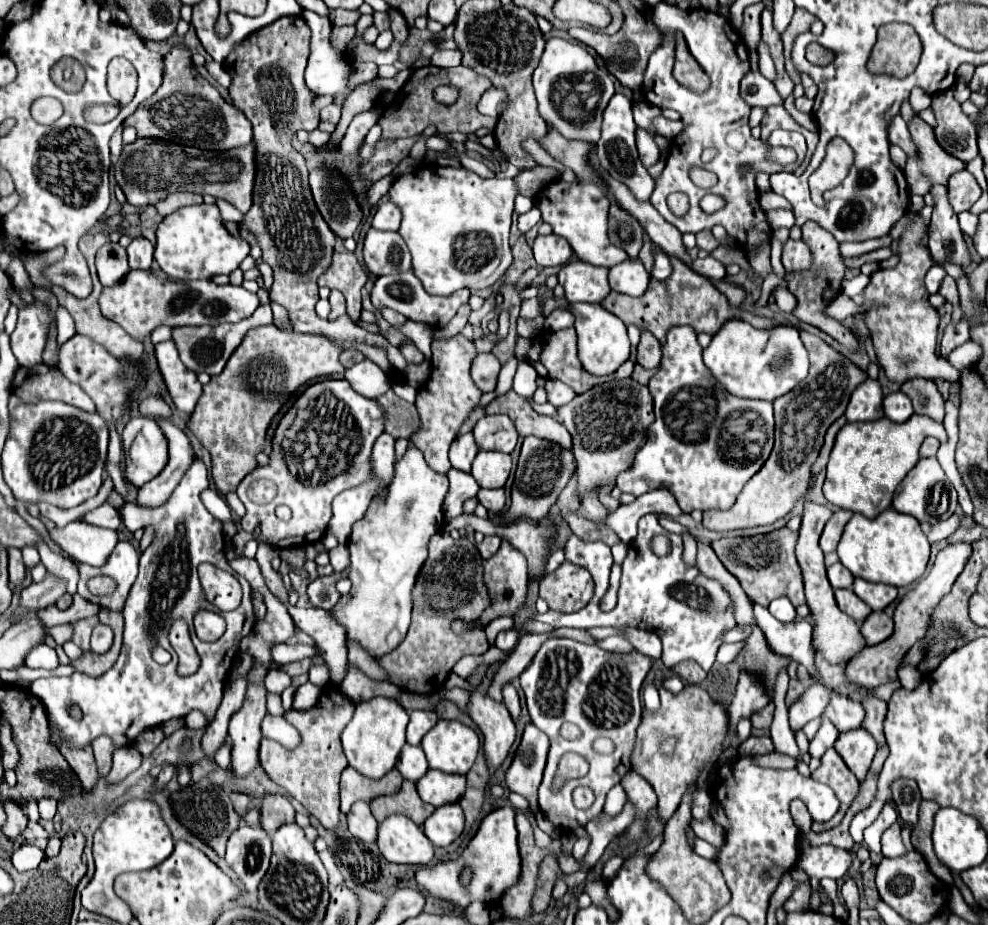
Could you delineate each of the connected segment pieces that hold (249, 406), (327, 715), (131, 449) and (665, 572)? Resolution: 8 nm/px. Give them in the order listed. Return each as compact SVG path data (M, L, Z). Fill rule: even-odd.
M274 325L250 329L242 345L232 353L226 369L214 375L198 399L188 427L212 455L212 479L216 489L226 495L258 467L256 455L264 451L266 431L272 419L294 391L316 377L330 377L336 371L342 375L340 353L344 349L326 335L302 335L282 331ZM276 331L276 333L270 333Z
M326 685L322 689L320 701L306 711L288 711L286 719L298 729L302 741L296 749L286 749L278 741L262 739L260 745L260 765L268 777L280 785L290 797L300 801L310 815L314 815L328 831L336 831L340 823L340 797L338 783L340 773L348 767L348 761L342 753L340 733L346 723L352 719L354 703L340 691L338 685Z
M132 417L122 431L124 447L124 475L126 479L142 487L154 479L168 461L168 443L160 427L150 417Z
M646 515L638 523L638 535L632 541L632 547L622 563L622 581L618 589L618 605L612 611L602 611L600 601L608 591L608 573L610 573L610 559L608 551L602 547L602 541L586 543L572 535L564 545L566 561L584 567L590 571L594 579L594 597L590 603L576 611L576 613L560 613L548 609L546 613L532 613L534 621L548 623L552 627L576 627L576 629L590 629L590 627L640 627L646 631L656 633L662 639L662 663L666 667L674 667L680 661L696 661L704 671L710 671L716 661L716 651L722 643L722 633L734 627L734 615L730 609L728 595L714 583L712 591L700 591L694 585L698 577L696 567L686 567L682 561L682 537L676 533L666 531L658 523L658 515ZM664 535L670 541L670 553L660 557L652 551L652 539ZM716 589L716 591L714 591Z

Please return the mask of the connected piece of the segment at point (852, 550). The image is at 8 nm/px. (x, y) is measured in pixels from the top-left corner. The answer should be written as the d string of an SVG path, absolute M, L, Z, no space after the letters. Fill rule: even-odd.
M894 509L880 513L876 519L854 515L844 527L838 543L840 563L854 575L874 583L886 583L894 587L908 587L922 577L930 557L930 543L920 529L916 517L902 515Z

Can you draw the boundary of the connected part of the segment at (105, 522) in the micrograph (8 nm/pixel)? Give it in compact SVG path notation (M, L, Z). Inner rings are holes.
M108 503L100 505L98 509L94 511L88 511L82 521L86 523L94 523L94 525L100 525L100 527L110 527L110 529L118 529L120 527L120 515L116 509L112 509Z

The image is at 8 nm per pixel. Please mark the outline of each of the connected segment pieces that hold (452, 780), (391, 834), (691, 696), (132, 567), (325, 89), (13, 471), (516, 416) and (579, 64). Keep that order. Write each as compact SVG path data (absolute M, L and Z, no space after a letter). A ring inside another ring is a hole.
M428 771L418 783L418 793L424 803L442 807L448 803L458 803L466 791L464 775L448 775L442 771Z
M390 815L380 823L378 847L390 863L428 865L434 857L434 847L424 831L404 815Z
M686 685L680 695L672 695L664 687L660 687L660 709L658 713L644 711L642 723L638 727L636 745L632 751L632 769L642 775L658 795L658 813L662 821L668 821L672 813L678 809L682 793L696 781L700 769L706 763L718 761L718 755L736 743L736 733L730 735L728 717L724 707L712 701L712 697L698 685ZM674 735L678 739L674 755L666 757L660 753L658 745L664 737Z
M120 541L116 545L116 549L112 551L112 555L108 557L106 565L102 567L90 567L86 563L78 563L78 573L80 573L80 581L78 581L78 593L90 601L96 603L100 607L106 607L110 611L122 611L126 605L126 597L136 581L138 575L138 551L128 543L128 541ZM94 575L110 575L116 579L118 589L114 595L110 597L96 597L88 591L86 581Z
M302 11L302 17L312 31L310 59L308 59L308 67L306 67L306 85L316 95L332 95L334 103L338 107L344 107L344 101L350 95L348 83L350 83L350 75L352 75L352 65L350 65L348 57L332 45L332 25L328 25L326 17L316 15L314 11Z
M14 393L8 401L10 409L10 433L2 451L2 471L4 481L12 489L14 497L24 503L52 503L62 509L76 507L86 499L94 497L102 485L106 449L108 449L108 425L98 417L98 413L86 413L64 401L40 401L40 403L22 403Z
M508 391L506 395L500 395L492 403L488 403L486 413L488 415L490 413L510 415L522 437L534 435L546 441L554 441L556 445L562 445L564 449L572 449L572 439L570 439L568 429L564 429L554 417L546 417L546 415L532 411L532 407L522 397L518 397L514 391Z
M548 39L542 53L540 65L534 71L534 91L538 99L540 117L566 139L580 139L586 143L596 143L602 133L602 109L606 109L610 97L614 95L614 81L606 69L600 69L585 45L566 39Z

